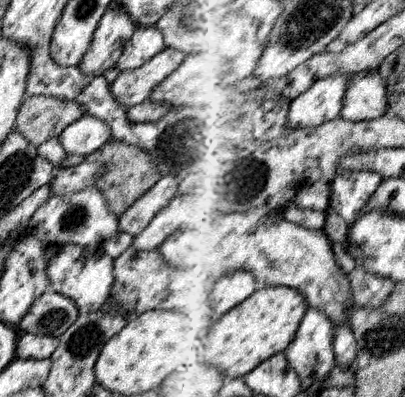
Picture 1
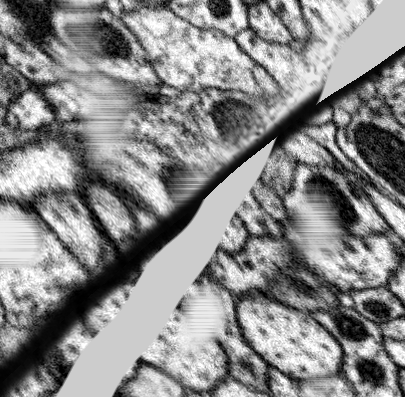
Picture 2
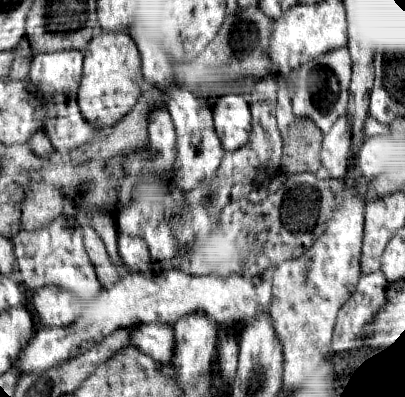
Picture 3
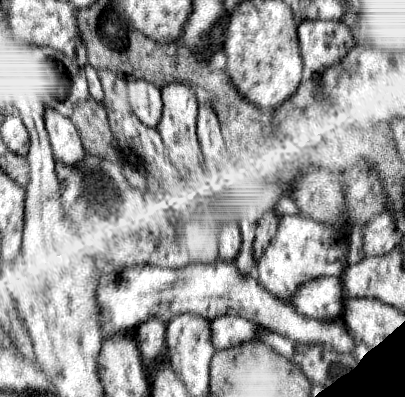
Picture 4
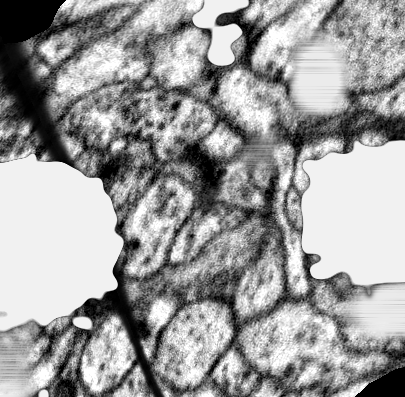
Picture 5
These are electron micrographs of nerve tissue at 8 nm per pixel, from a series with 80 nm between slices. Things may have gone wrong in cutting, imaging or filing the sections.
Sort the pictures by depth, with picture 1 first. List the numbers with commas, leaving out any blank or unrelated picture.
1, 2, 3, 4, 5

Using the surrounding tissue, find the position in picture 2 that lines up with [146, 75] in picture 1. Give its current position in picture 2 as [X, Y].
[264, 54]

